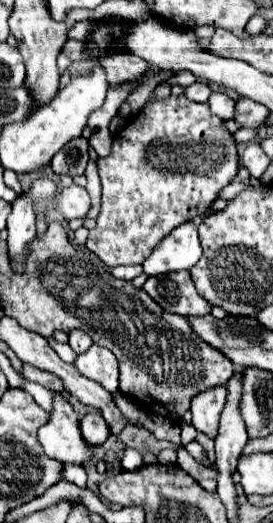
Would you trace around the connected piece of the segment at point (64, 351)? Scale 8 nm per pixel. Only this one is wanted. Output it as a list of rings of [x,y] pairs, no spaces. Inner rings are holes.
[[[52,337],[48,339],[48,343],[56,349],[56,353],[66,361],[66,363],[74,363],[74,359],[76,359],[76,353],[68,347],[68,345],[60,345],[60,343],[56,343]]]

